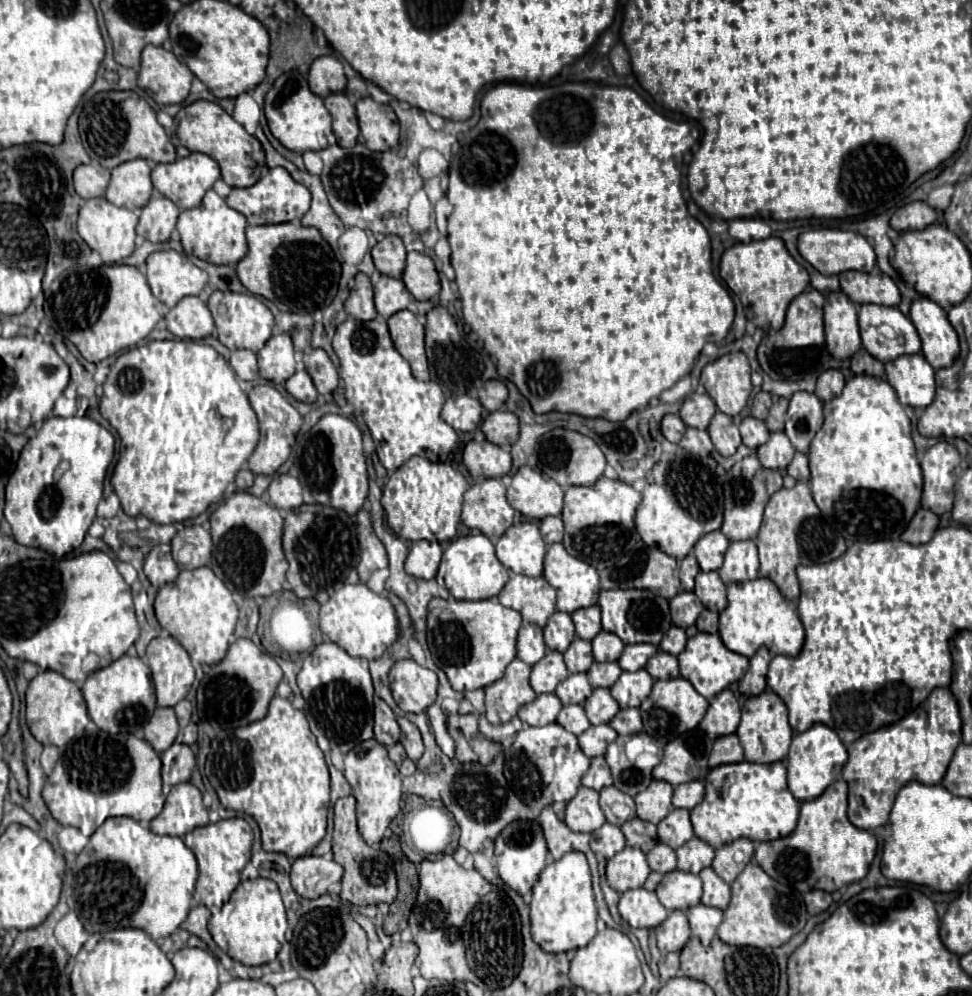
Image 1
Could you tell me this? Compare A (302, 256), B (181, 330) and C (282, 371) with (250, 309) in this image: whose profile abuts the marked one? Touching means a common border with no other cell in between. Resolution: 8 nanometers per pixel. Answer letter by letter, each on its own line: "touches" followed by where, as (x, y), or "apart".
A: touches (255, 294)
B: touches (211, 315)
C: touches (264, 342)

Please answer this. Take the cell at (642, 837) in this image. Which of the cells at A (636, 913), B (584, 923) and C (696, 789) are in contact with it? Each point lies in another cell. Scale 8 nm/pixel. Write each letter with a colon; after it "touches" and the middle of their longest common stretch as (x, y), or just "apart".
A: apart
B: apart
C: apart

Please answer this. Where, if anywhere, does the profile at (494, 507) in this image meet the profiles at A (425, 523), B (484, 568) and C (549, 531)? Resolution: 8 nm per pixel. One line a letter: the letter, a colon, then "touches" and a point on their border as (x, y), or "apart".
A: touches (461, 508)
B: touches (487, 537)
C: apart

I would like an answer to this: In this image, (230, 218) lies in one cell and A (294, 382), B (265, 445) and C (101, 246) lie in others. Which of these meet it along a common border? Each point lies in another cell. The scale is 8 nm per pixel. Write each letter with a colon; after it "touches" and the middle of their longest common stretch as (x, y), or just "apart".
A: apart
B: apart
C: apart

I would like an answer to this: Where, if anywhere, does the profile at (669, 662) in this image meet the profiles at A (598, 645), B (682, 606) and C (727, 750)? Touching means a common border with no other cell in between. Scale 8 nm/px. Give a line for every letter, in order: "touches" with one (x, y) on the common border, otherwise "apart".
A: apart
B: apart
C: apart

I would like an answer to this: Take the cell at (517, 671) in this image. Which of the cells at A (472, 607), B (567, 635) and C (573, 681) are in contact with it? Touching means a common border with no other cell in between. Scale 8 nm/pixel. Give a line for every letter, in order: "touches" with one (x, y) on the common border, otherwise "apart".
A: touches (503, 674)
B: apart
C: apart

